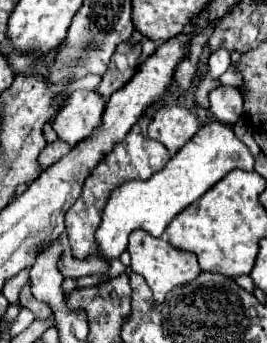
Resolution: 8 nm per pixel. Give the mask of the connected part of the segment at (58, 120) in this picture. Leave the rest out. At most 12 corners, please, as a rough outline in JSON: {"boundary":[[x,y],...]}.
{"boundary":[[76,90],[52,128],[74,148],[100,126],[104,98]]}

